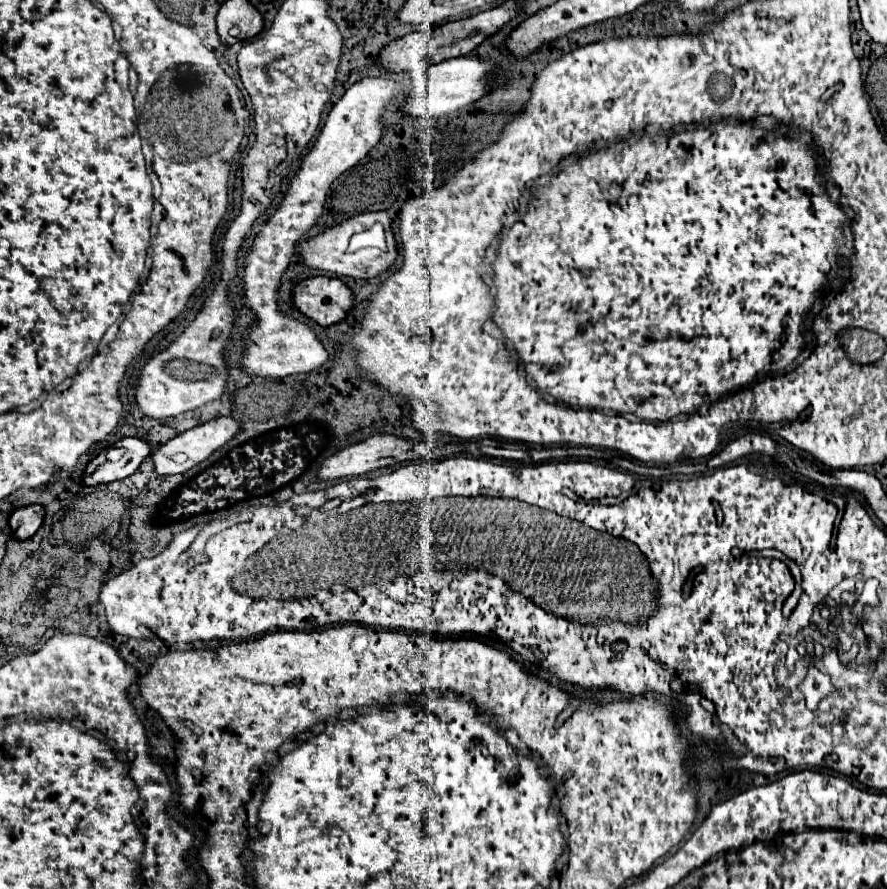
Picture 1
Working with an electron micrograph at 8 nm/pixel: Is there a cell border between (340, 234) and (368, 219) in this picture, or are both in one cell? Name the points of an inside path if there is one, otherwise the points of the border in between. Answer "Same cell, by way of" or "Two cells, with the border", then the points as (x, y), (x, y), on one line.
Same cell, by way of (355, 220)

